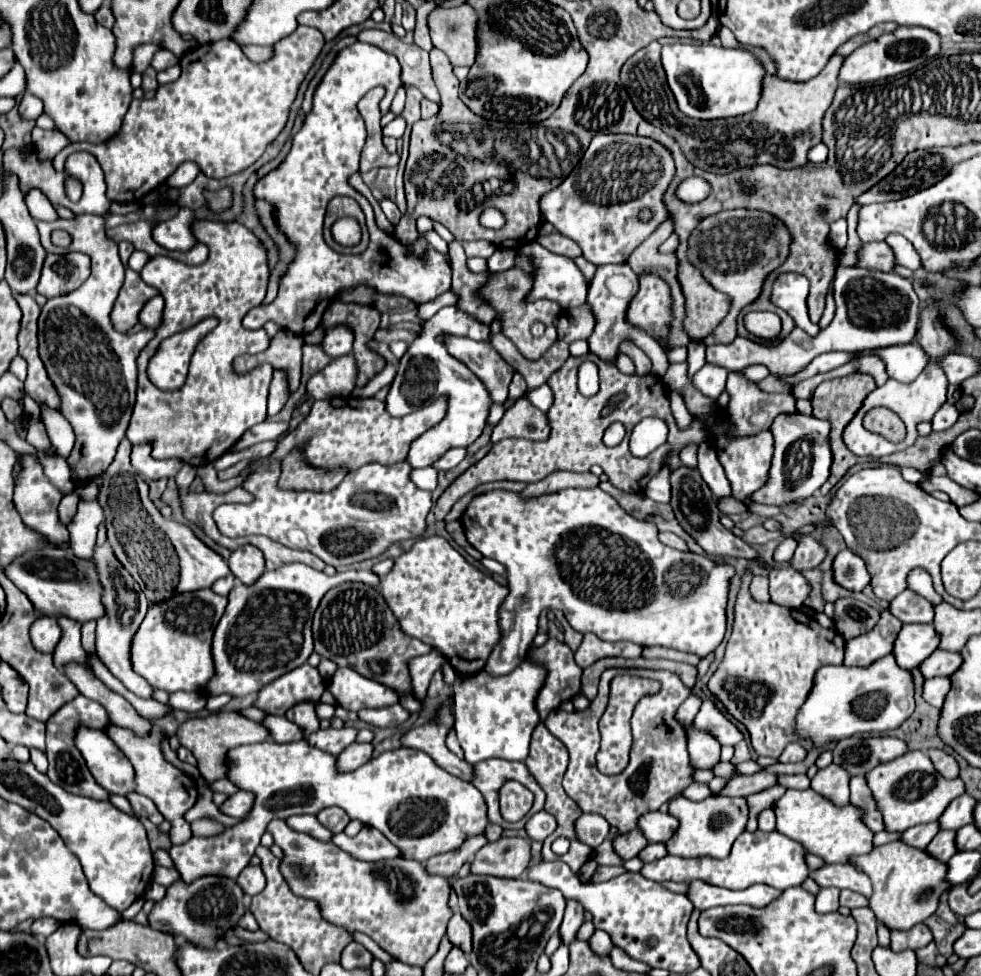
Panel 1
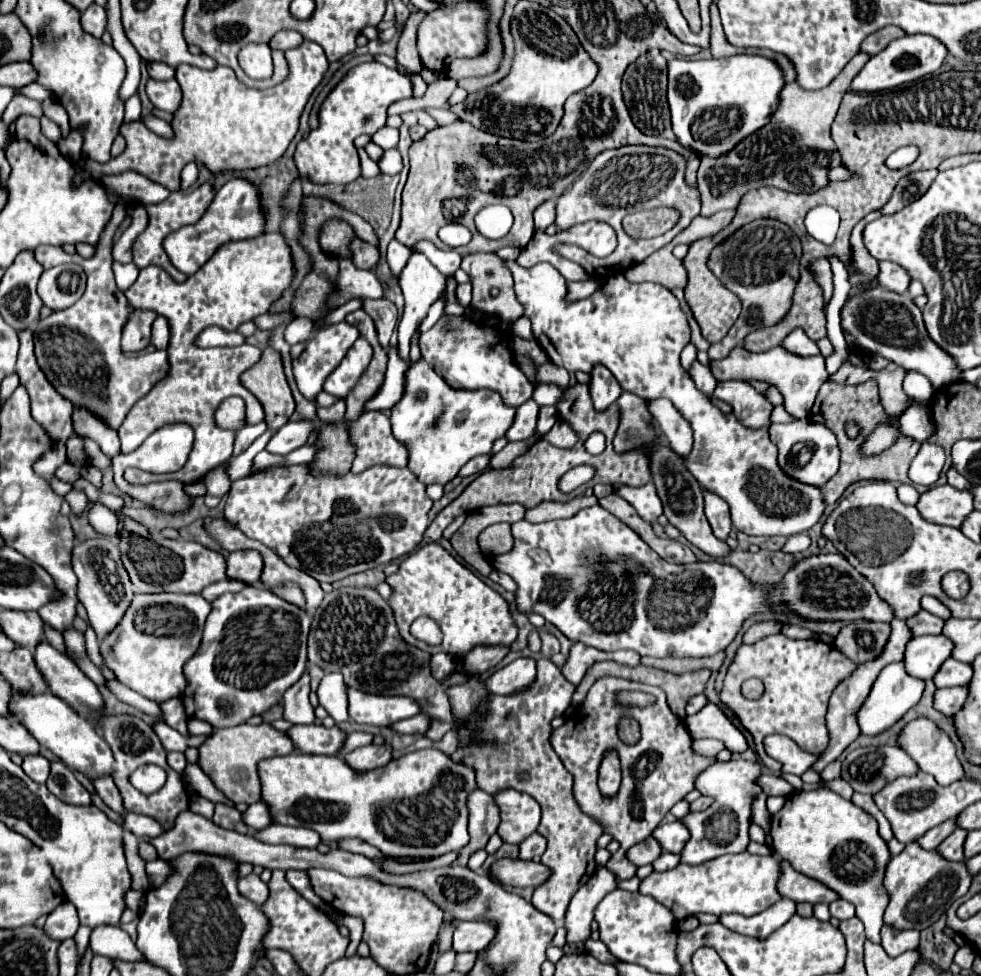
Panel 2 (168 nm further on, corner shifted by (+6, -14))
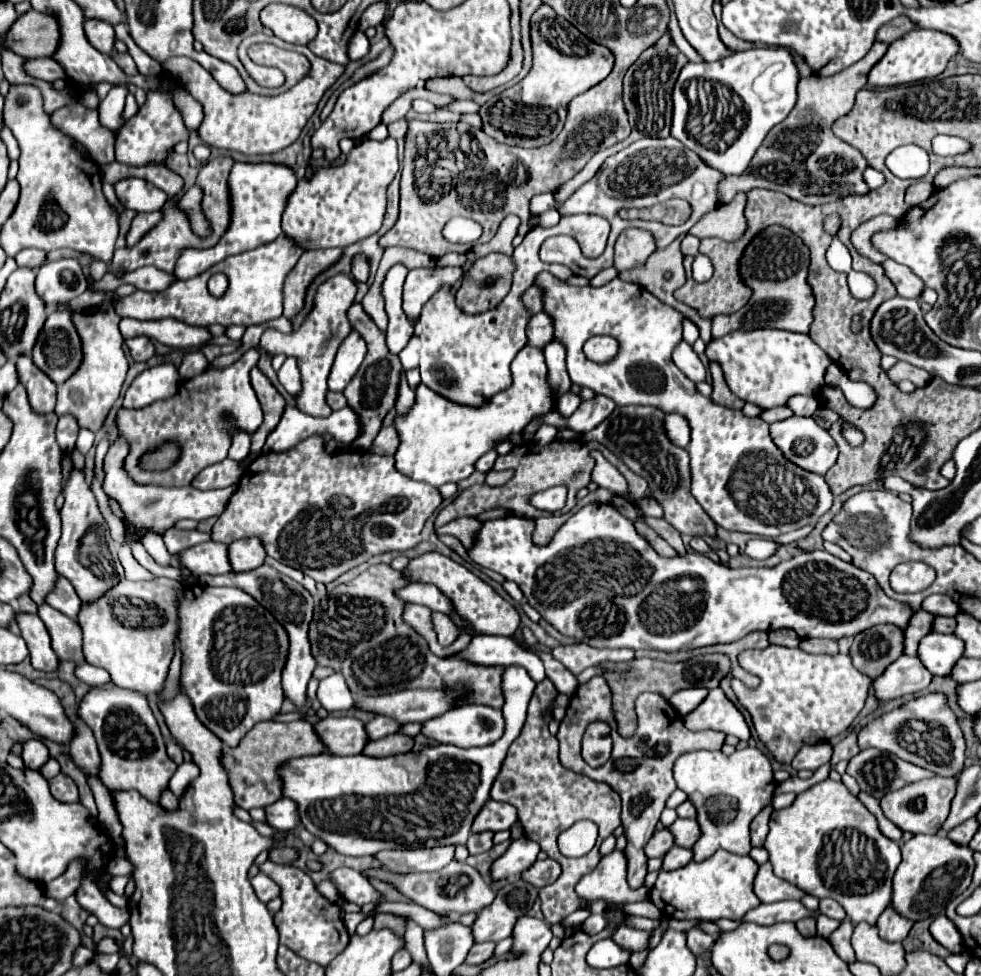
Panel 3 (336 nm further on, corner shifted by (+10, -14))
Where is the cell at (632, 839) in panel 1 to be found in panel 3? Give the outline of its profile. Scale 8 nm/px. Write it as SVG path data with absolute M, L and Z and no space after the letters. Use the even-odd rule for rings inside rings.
M664 828L652 836L652 840L646 844L646 856L648 858L662 858L670 848L674 846L672 834Z

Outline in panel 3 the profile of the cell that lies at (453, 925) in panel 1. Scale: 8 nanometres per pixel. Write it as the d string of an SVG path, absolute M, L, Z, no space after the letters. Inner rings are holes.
M516 880L496 892L494 902L484 908L474 924L474 942L500 942L512 934L516 918L524 914L532 902L538 900L538 892L532 884Z

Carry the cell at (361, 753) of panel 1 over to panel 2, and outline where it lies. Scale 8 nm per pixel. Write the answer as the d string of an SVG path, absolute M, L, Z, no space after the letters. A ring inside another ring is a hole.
M370 744L370 746L364 746L364 748L356 748L356 750L348 752L344 756L344 760L354 770L368 772L368 770L380 768L380 766L384 766L384 764L388 764L392 760L392 746L390 744L382 744L382 746Z

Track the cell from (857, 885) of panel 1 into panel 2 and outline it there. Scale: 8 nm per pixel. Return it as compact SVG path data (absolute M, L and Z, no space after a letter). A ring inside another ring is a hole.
M780 860L780 878L776 884L776 890L782 898L790 898L794 902L826 902L830 904L832 900L840 898L836 892L830 892L824 884L818 884L816 880L810 880L796 872L788 860Z

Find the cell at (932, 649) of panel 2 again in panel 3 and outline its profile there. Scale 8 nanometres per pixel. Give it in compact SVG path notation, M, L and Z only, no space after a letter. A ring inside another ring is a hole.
M926 634L918 644L918 658L934 676L948 676L958 658L962 658L964 642L954 634Z

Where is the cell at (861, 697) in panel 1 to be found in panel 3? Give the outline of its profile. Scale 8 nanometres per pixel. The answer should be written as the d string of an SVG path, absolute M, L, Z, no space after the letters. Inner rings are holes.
M900 656L878 680L874 680L874 696L878 702L890 702L894 698L922 692L932 680L932 674L914 656Z

